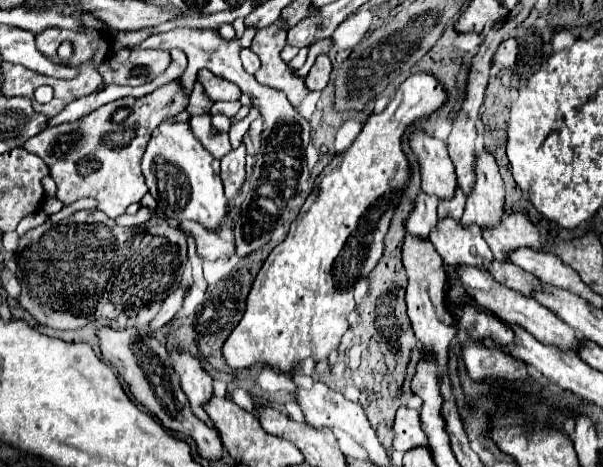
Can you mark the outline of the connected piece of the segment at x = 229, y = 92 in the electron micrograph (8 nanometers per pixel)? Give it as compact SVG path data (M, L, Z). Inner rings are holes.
M199 71L197 81L201 81L201 85L205 87L205 93L213 101L233 101L233 99L239 99L241 95L241 91L237 91L237 85L213 75L211 71Z

